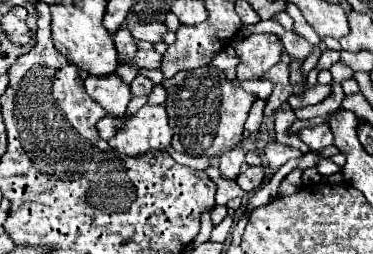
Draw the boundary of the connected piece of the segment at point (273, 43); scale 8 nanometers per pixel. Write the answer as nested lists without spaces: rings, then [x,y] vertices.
[[[252,34],[248,38],[238,40],[238,56],[242,60],[238,64],[238,80],[258,80],[266,70],[278,64],[280,54],[282,54],[282,44],[274,34]]]

